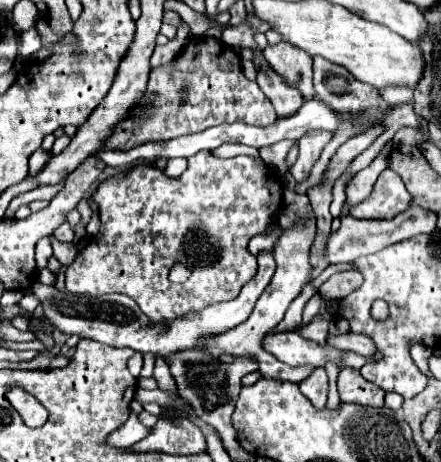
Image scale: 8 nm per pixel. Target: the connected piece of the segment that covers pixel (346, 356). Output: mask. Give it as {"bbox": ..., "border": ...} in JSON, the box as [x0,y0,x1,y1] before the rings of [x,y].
{"bbox":[341,351,382,370],"border":[[[343,351],[341,355],[341,359],[342,359],[341,367],[349,366],[349,367],[360,370],[360,368],[364,366],[366,362],[373,362],[374,360],[381,360],[382,354],[378,352],[374,354],[372,357],[363,357],[352,351]]]}

